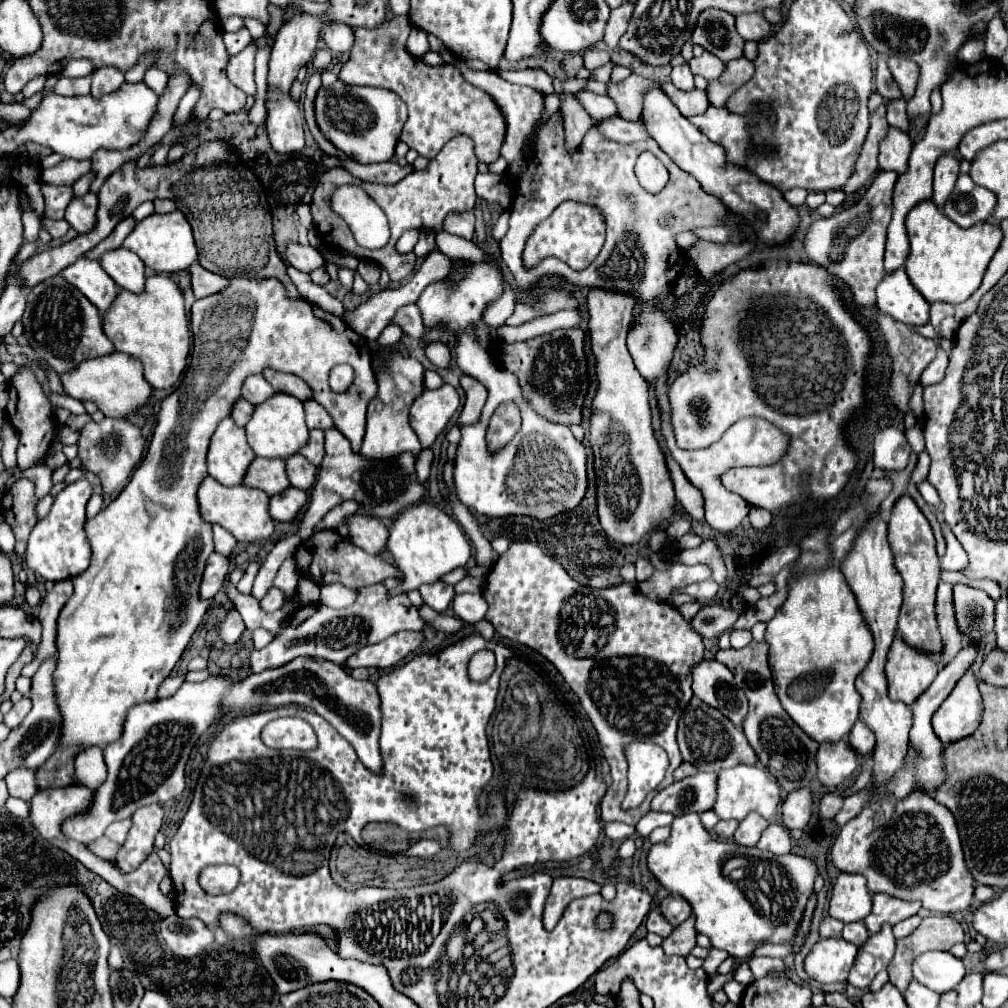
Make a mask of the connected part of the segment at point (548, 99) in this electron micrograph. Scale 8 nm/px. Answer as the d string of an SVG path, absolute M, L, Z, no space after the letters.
M547 94L544 96L543 118L539 122L539 126L547 120L547 118L560 108L560 98L556 94Z

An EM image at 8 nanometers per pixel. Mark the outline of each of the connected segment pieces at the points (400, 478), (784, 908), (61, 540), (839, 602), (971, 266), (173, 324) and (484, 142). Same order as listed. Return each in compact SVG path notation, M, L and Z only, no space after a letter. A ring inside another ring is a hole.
M325 430L325 458L319 468L317 482L311 490L309 506L299 520L299 536L307 540L313 534L315 524L337 504L343 500L355 500L361 504L365 514L373 514L377 518L391 520L401 514L405 508L419 504L423 500L423 484L415 474L415 456L411 452L403 452L399 456L373 460L363 454L351 450L349 440L339 430Z
M699 814L677 816L671 826L671 836L649 850L647 864L655 878L673 894L681 894L697 916L697 932L711 938L711 944L729 952L735 958L751 958L755 948L763 942L787 944L795 938L803 920L805 904L813 894L817 866L813 860L799 854L771 854L759 848L745 848L735 842L717 842L703 828Z
M83 478L73 484L67 484L57 496L49 510L49 514L37 522L29 536L29 546L25 552L25 564L35 574L45 580L67 580L85 572L91 562L91 548L85 536L85 506L91 498L91 484Z
M821 524L819 528L811 528L809 536L805 536L801 540L801 556L799 556L799 566L797 566L797 572L801 572L803 576L801 578L791 578L789 580L789 596L787 600L783 602L783 606L777 610L777 614L767 622L767 632L765 632L765 640L769 642L769 666L771 666L771 672L773 672L773 682L775 682L775 690L777 690L777 696L785 708L785 712L799 724L799 728L813 740L817 742L825 742L825 740L841 740L849 734L849 730L853 728L857 716L859 716L859 702L861 702L861 696L859 692L855 690L855 678L857 674L865 668L865 664L869 662L869 656L873 652L873 636L869 636L869 628L865 628L865 620L861 620L861 612L857 612L857 600L853 600L853 592L849 592L849 588L845 588L845 578L841 576L841 570L839 568L827 568L825 564L829 562L831 558L831 550L829 550L829 526Z
M931 200L919 202L909 212L905 224L911 242L905 270L909 280L913 280L913 286L931 304L965 302L979 288L985 268L1003 240L1003 232L997 224L977 224L973 228L961 228L953 224L947 216L943 216L943 212Z
M167 276L147 278L145 292L141 296L121 290L113 308L103 314L103 330L117 350L135 356L145 366L145 378L153 388L173 388L190 354L191 337L189 318L185 314L185 303L179 286Z
M395 16L389 20L389 24L385 24L385 28L379 30L355 30L357 42L349 62L341 68L339 78L347 80L349 84L379 86L399 94L399 98L409 108L409 120L401 132L401 140L421 156L435 158L451 138L465 134L475 142L475 154L479 162L495 162L499 158L505 136L505 120L501 110L489 94L465 82L459 70L453 66L427 66L419 58L411 56L405 50L409 32L411 24L407 16ZM389 40L395 40L393 48L389 48Z

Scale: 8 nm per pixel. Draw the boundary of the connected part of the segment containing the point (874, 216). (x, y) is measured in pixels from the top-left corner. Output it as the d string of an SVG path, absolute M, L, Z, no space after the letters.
M879 172L871 188L855 206L837 212L831 218L813 222L805 236L805 252L811 262L825 268L831 276L845 280L853 290L853 302L857 308L875 304L875 288L885 276L883 254L887 226L893 214L893 180L897 180L895 172Z

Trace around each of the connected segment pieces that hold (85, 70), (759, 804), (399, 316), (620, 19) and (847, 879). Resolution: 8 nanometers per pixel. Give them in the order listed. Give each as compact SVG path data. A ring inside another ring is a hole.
M71 60L61 75L67 78L77 78L77 76L87 76L93 72L93 66L89 60Z
M735 766L729 770L723 770L717 780L717 802L713 810L721 820L743 820L749 812L761 814L765 820L773 820L779 814L779 802L781 802L781 790L777 780L765 772L761 766Z
M407 304L407 306L399 308L393 322L397 322L403 328L403 332L411 338L423 338L425 336L425 326L423 326L421 312L419 312L417 304Z
M625 2L623 8L615 8L611 10L611 18L609 18L609 28L605 32L605 44L609 48L617 48L619 46L619 38L627 32L627 22L633 14L633 4Z
M839 874L829 902L829 916L841 922L859 922L871 912L871 892L859 874Z

